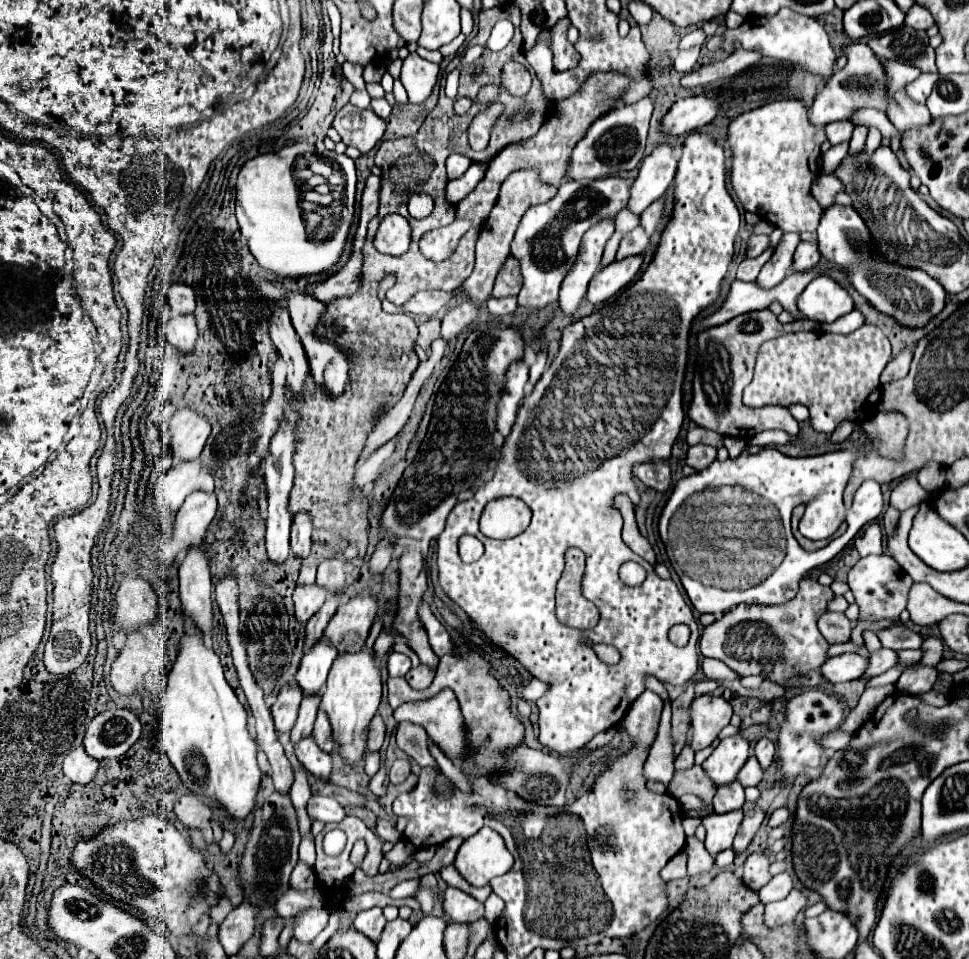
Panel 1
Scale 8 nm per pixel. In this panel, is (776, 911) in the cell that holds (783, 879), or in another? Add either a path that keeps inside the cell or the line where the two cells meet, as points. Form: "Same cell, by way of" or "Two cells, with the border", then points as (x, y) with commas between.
Two cells, with the border (765, 905), (770, 904), (771, 902), (783, 900), (783, 898), (786, 898), (792, 892), (792, 889), (796, 887)

